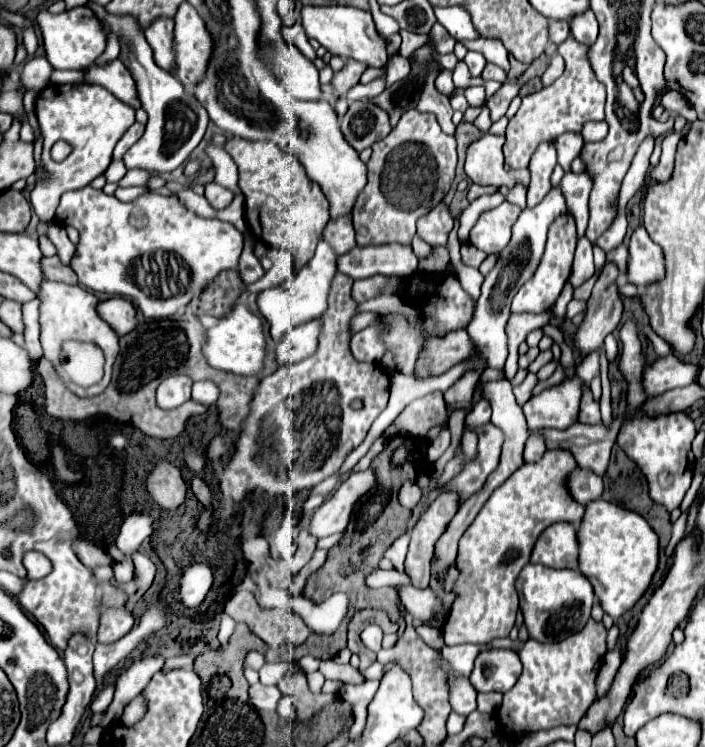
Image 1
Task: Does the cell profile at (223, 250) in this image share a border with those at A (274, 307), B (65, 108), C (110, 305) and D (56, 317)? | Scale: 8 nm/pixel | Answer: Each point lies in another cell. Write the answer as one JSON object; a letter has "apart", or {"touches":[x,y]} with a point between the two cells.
{"A":"apart","B":{"touches":[64,193]},"C":{"touches":[126,298]},"D":{"touches":[85,288]}}

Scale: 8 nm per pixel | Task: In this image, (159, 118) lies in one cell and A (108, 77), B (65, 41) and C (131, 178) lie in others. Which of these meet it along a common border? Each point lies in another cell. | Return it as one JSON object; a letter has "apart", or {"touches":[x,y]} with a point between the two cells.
{"A":{"touches":[133,81]},"B":{"touches":[99,18]},"C":{"touches":[140,168]}}

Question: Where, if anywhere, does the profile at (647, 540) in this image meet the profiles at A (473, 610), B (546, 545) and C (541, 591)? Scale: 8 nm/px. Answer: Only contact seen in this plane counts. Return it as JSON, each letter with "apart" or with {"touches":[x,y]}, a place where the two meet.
{"A":{"touches":[582,515]},"B":{"touches":[577,545]},"C":{"touches":[588,582]}}

